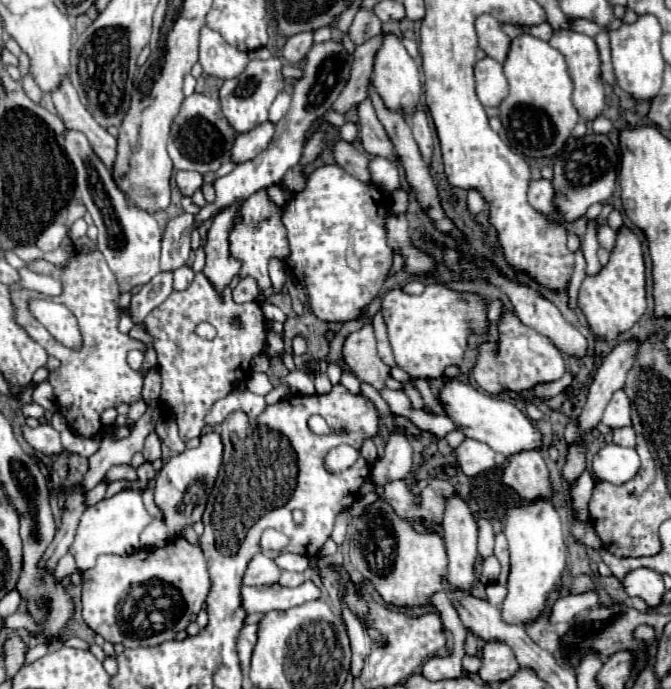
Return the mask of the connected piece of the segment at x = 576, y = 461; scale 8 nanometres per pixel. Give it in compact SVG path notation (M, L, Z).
M570 444L568 446L566 464L562 468L562 476L568 482L568 486L572 486L578 480L578 476L588 468L588 464L586 464L586 452L588 452L586 444L580 444L580 446Z

